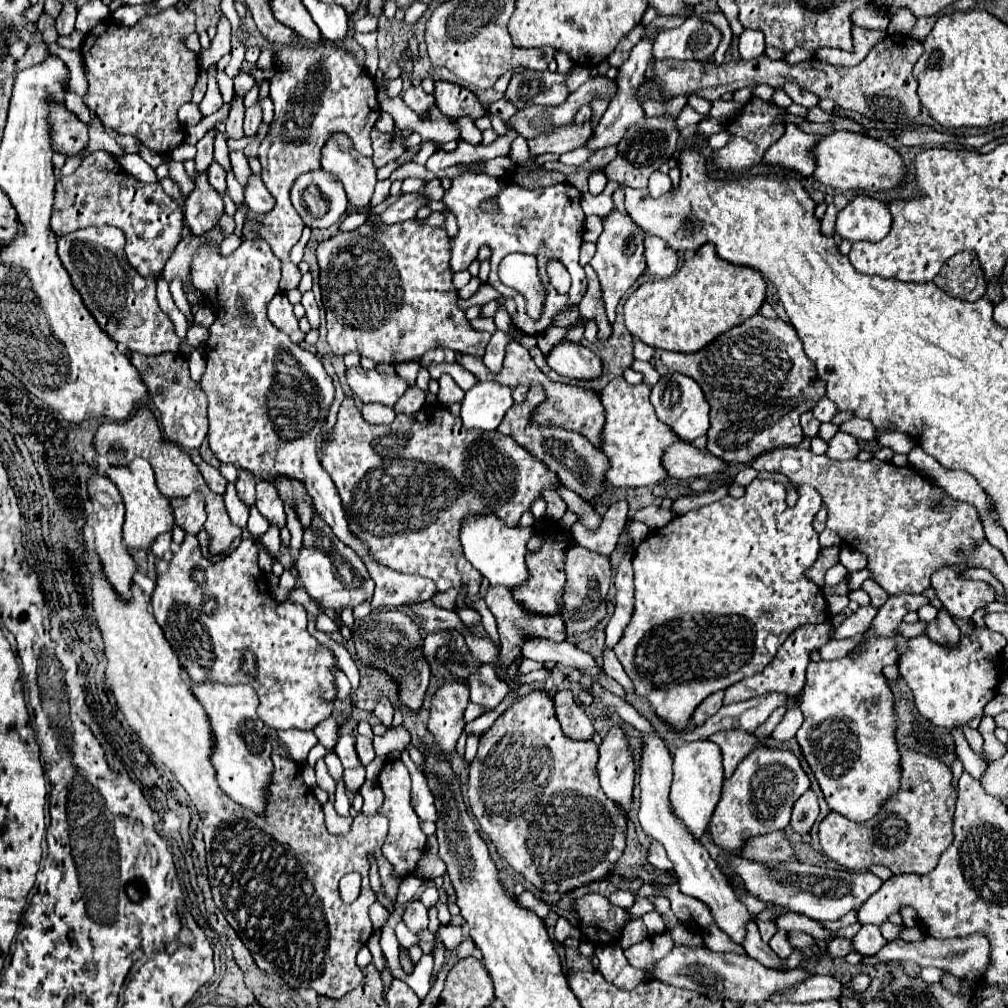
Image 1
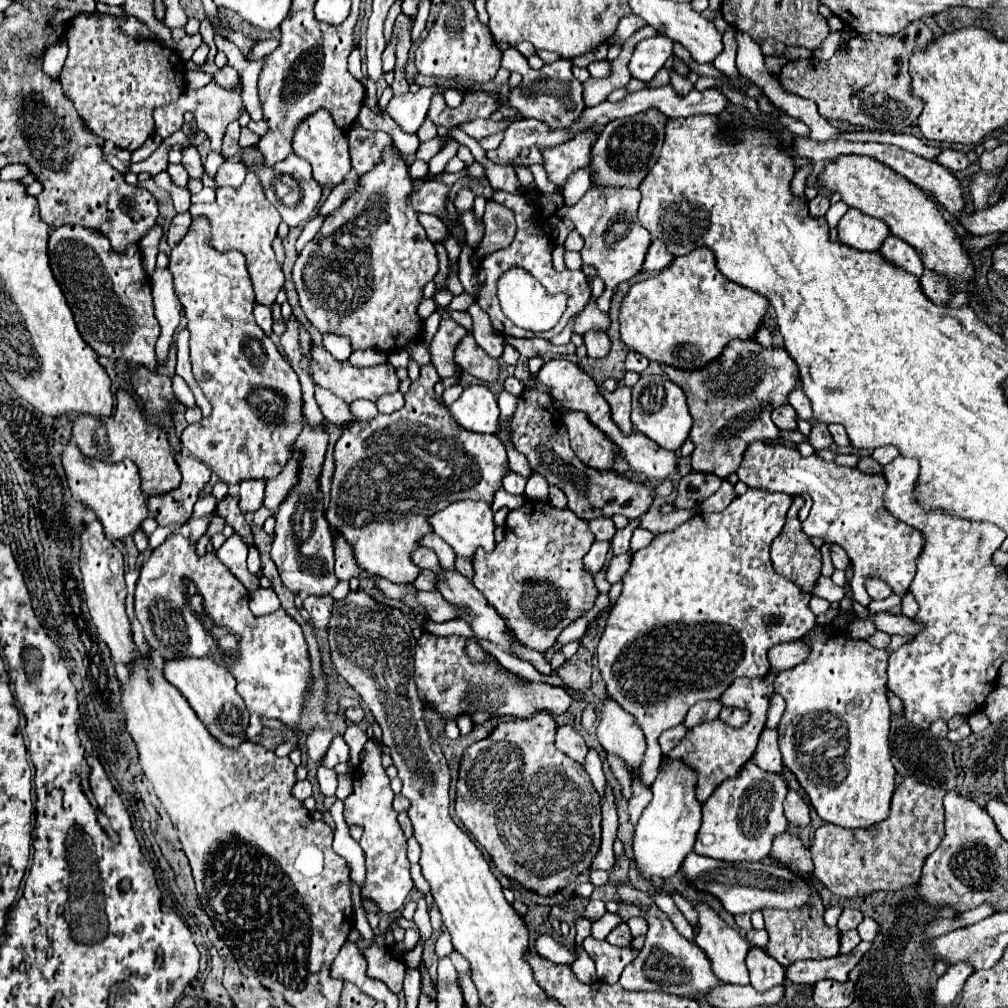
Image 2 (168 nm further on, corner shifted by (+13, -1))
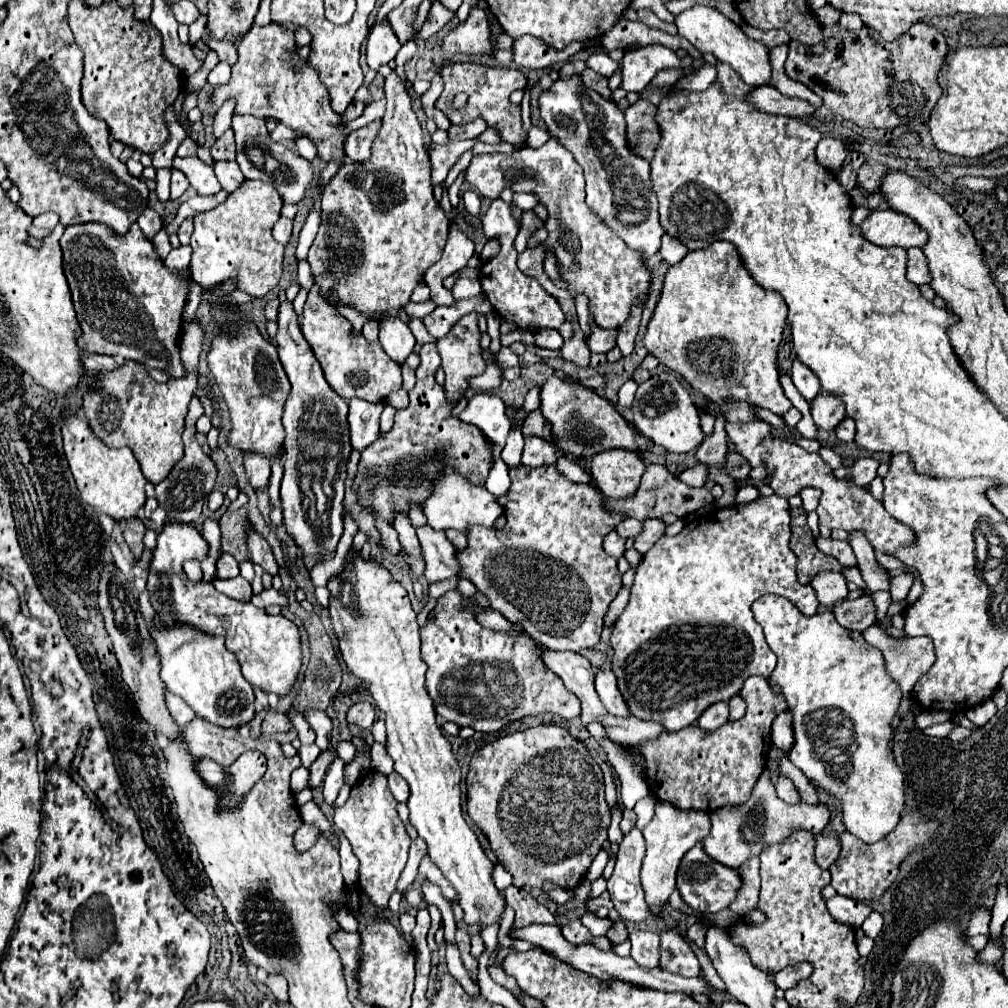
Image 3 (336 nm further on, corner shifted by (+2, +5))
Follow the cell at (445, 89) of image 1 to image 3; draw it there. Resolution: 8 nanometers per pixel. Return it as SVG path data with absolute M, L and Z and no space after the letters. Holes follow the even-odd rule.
M459 62L441 68L441 78L443 78L443 92L437 98L435 108L445 112L451 124L467 124L473 118L483 118L491 128L499 130L501 140L517 146L523 144L525 132L521 128L521 108L509 100L513 90L527 86L527 80L519 70L499 70L499 68L487 68L477 62ZM459 92L465 92L469 96L469 102L463 110L453 108L453 98Z

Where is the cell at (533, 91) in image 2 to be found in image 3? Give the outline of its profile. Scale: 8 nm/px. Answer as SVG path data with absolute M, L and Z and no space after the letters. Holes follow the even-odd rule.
M575 74L555 80L549 90L541 92L539 110L549 132L555 134L583 166L587 180L587 206L591 212L625 240L629 248L641 250L643 260L659 252L665 230L659 224L657 198L649 180L649 164L629 152L625 140L625 118L619 106L585 88L581 76Z

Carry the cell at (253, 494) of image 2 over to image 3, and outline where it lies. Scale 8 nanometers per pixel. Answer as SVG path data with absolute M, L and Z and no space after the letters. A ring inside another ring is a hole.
M247 454L245 456L245 470L247 470L247 478L249 478L253 490L263 490L269 484L271 460L263 458L259 454Z

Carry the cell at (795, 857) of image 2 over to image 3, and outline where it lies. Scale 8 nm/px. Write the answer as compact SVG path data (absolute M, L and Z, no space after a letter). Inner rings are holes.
M815 834L815 860L819 868L829 868L839 856L839 840L837 836Z

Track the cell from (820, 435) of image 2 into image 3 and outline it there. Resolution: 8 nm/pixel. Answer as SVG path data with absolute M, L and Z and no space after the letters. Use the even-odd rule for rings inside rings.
M819 394L811 404L811 414L819 430L833 432L839 426L839 422L845 418L845 408L839 402L839 398Z

